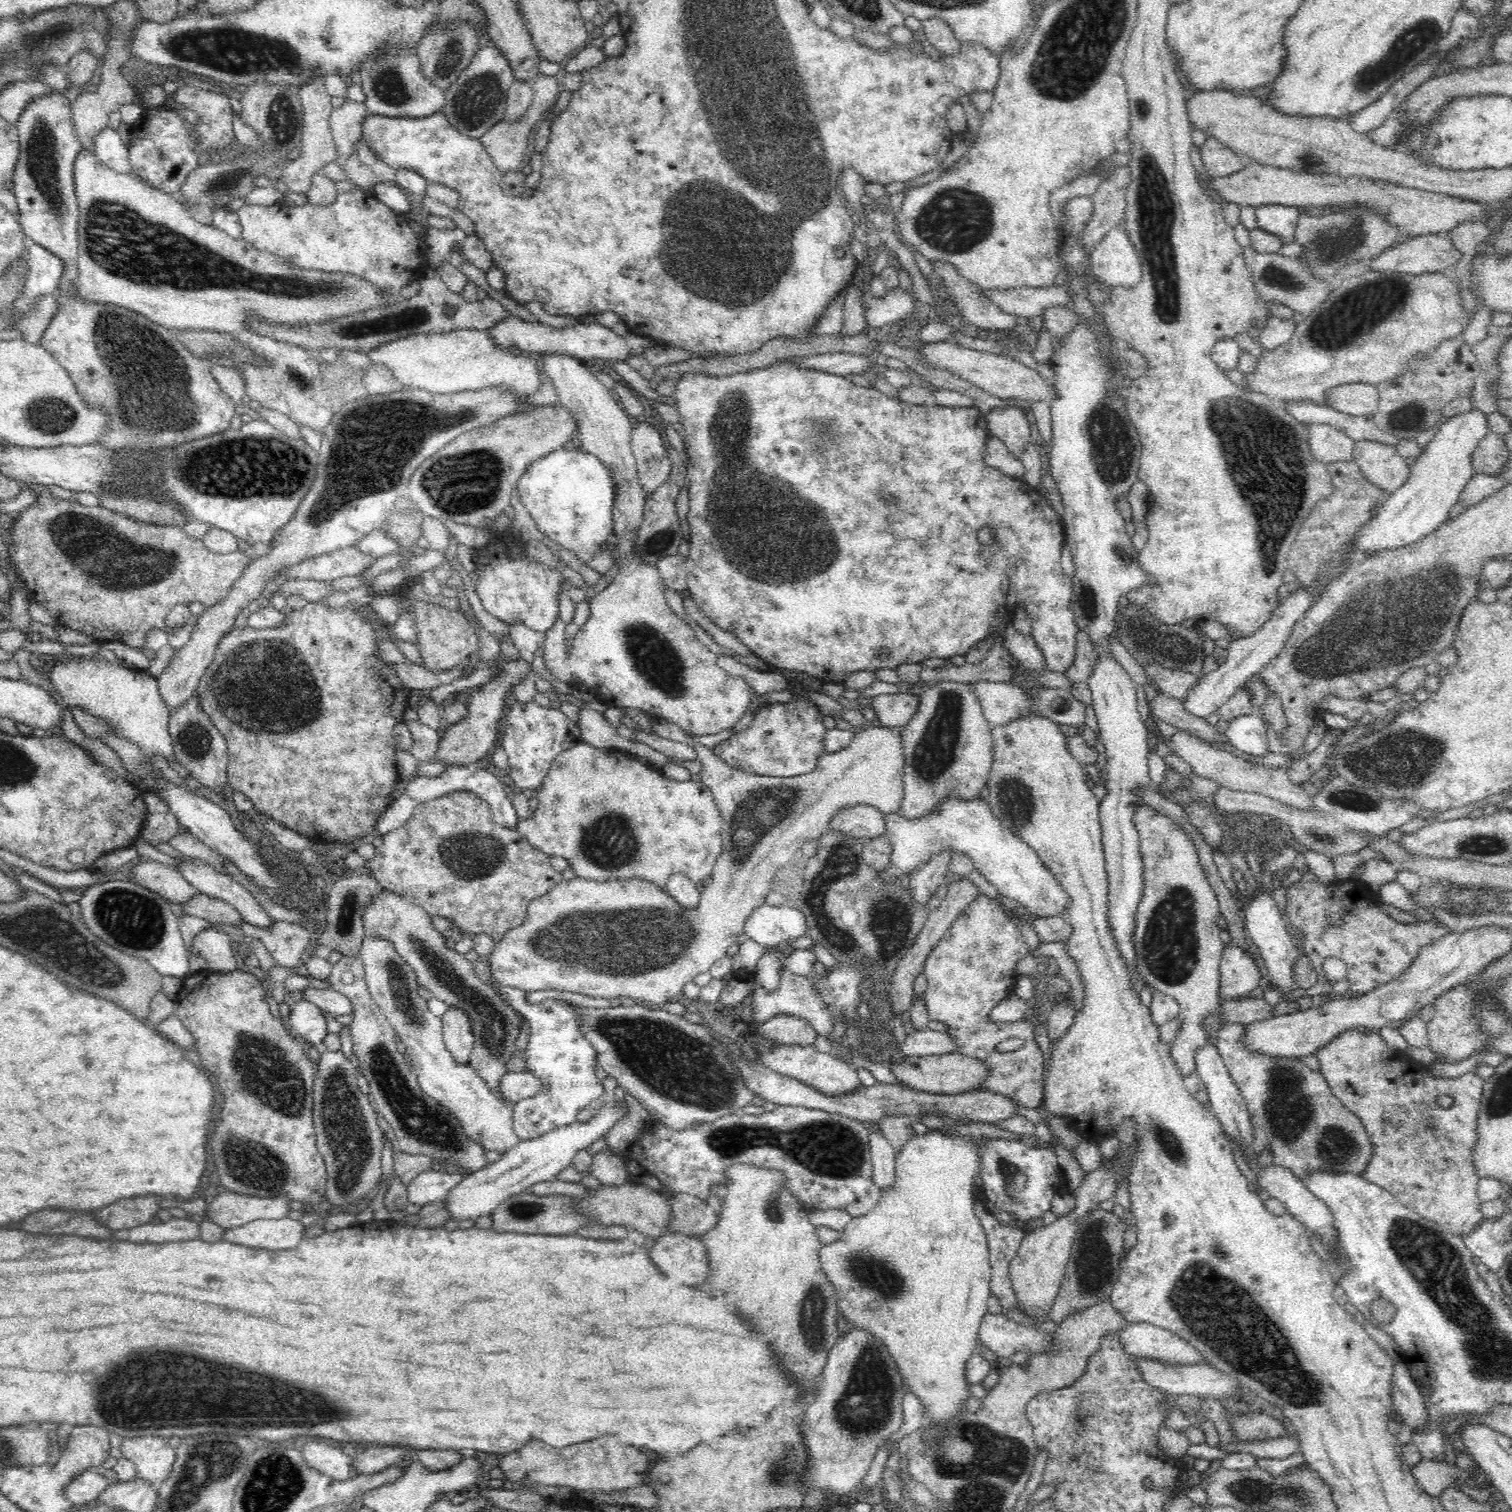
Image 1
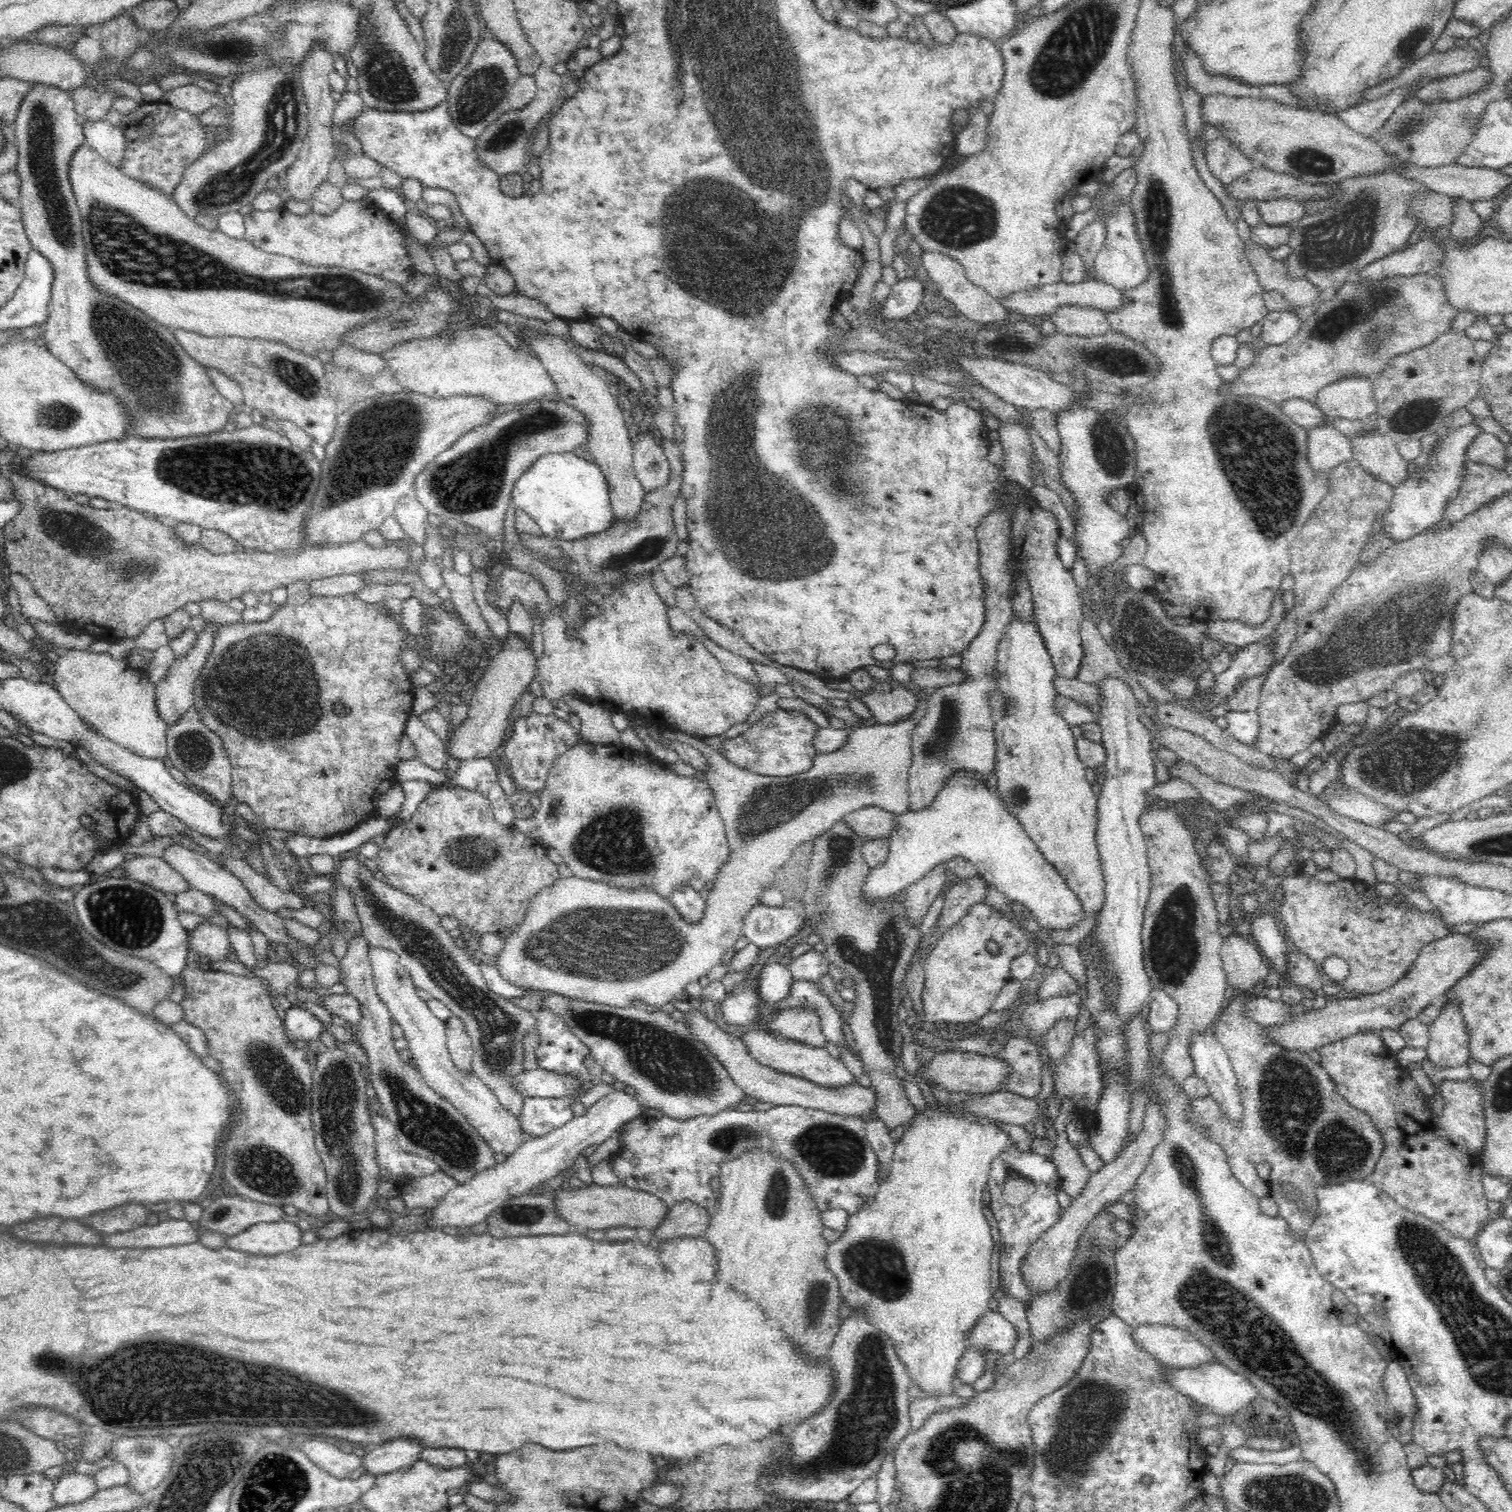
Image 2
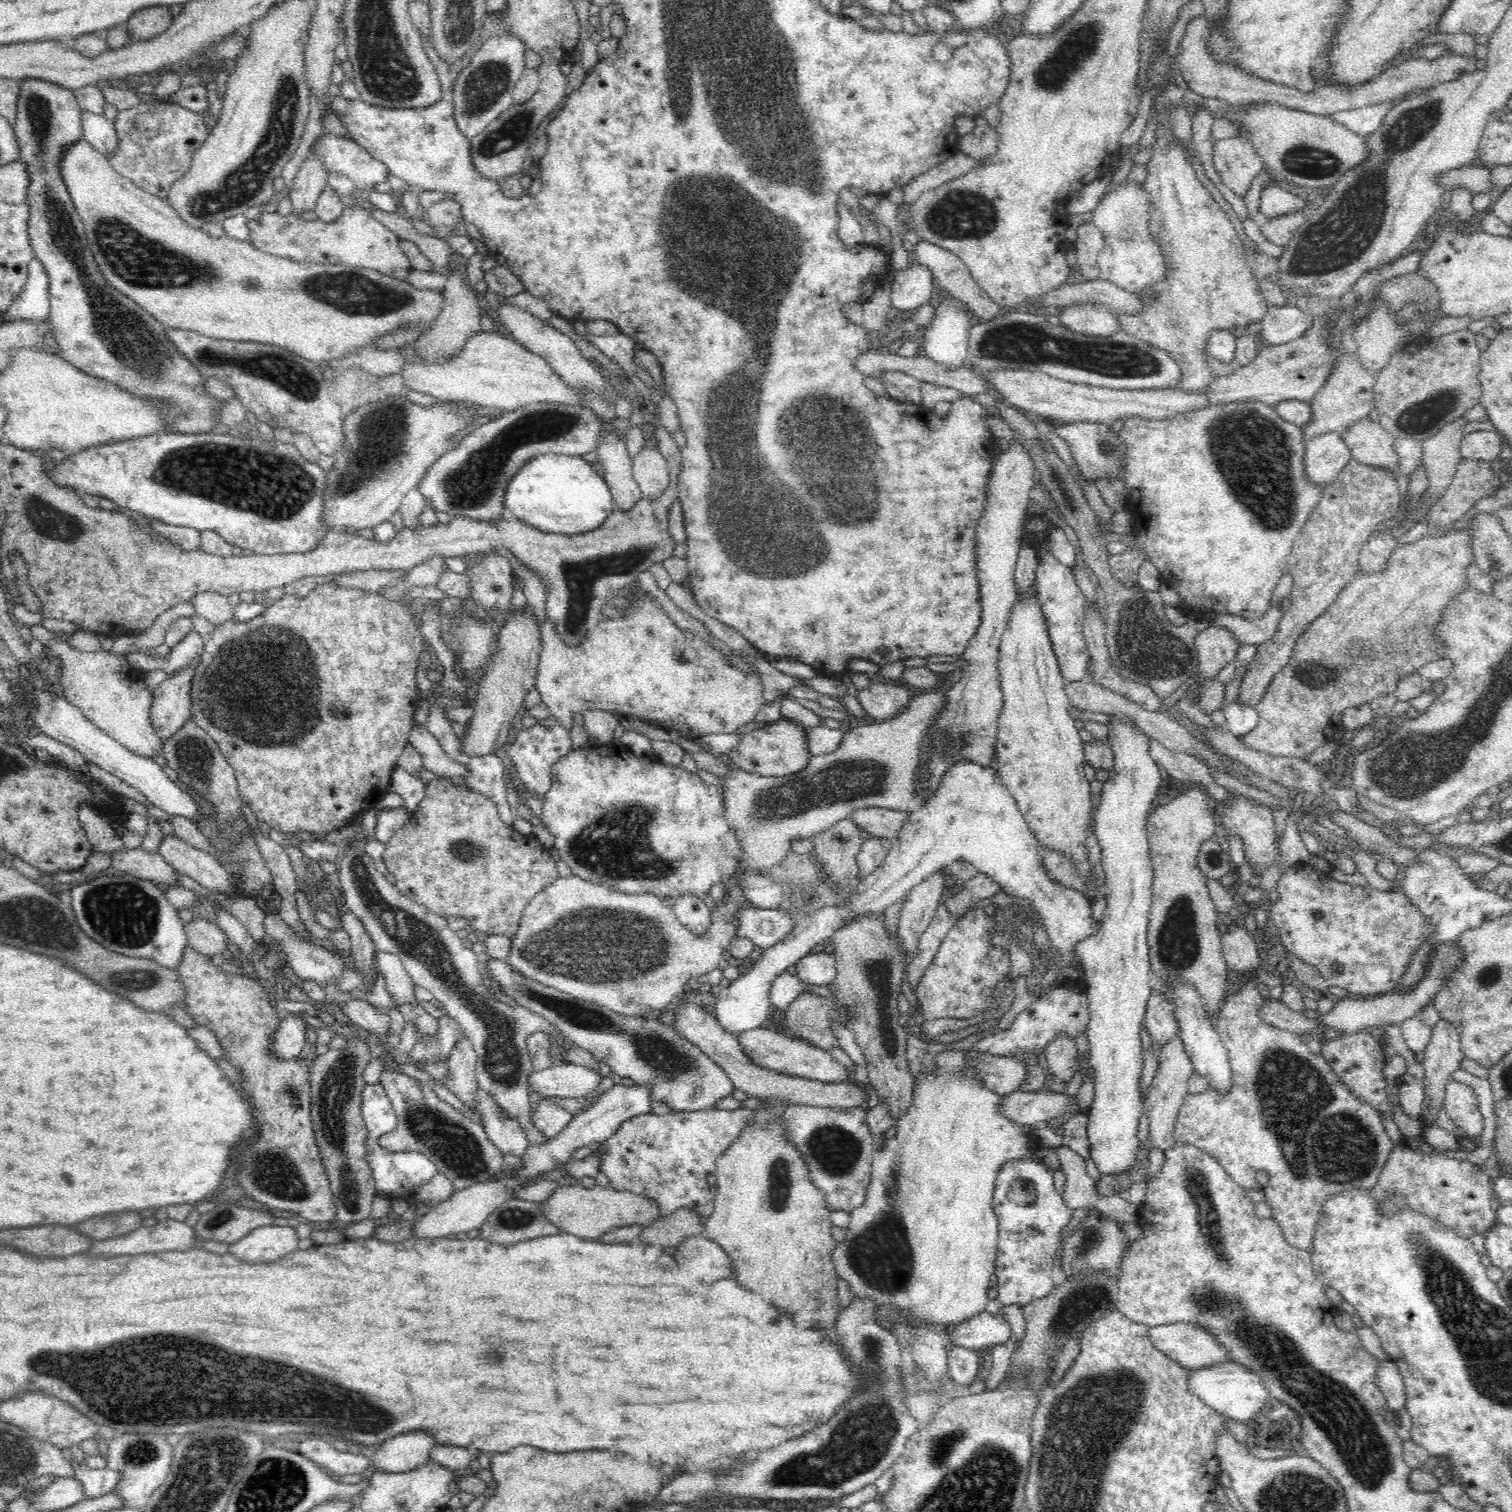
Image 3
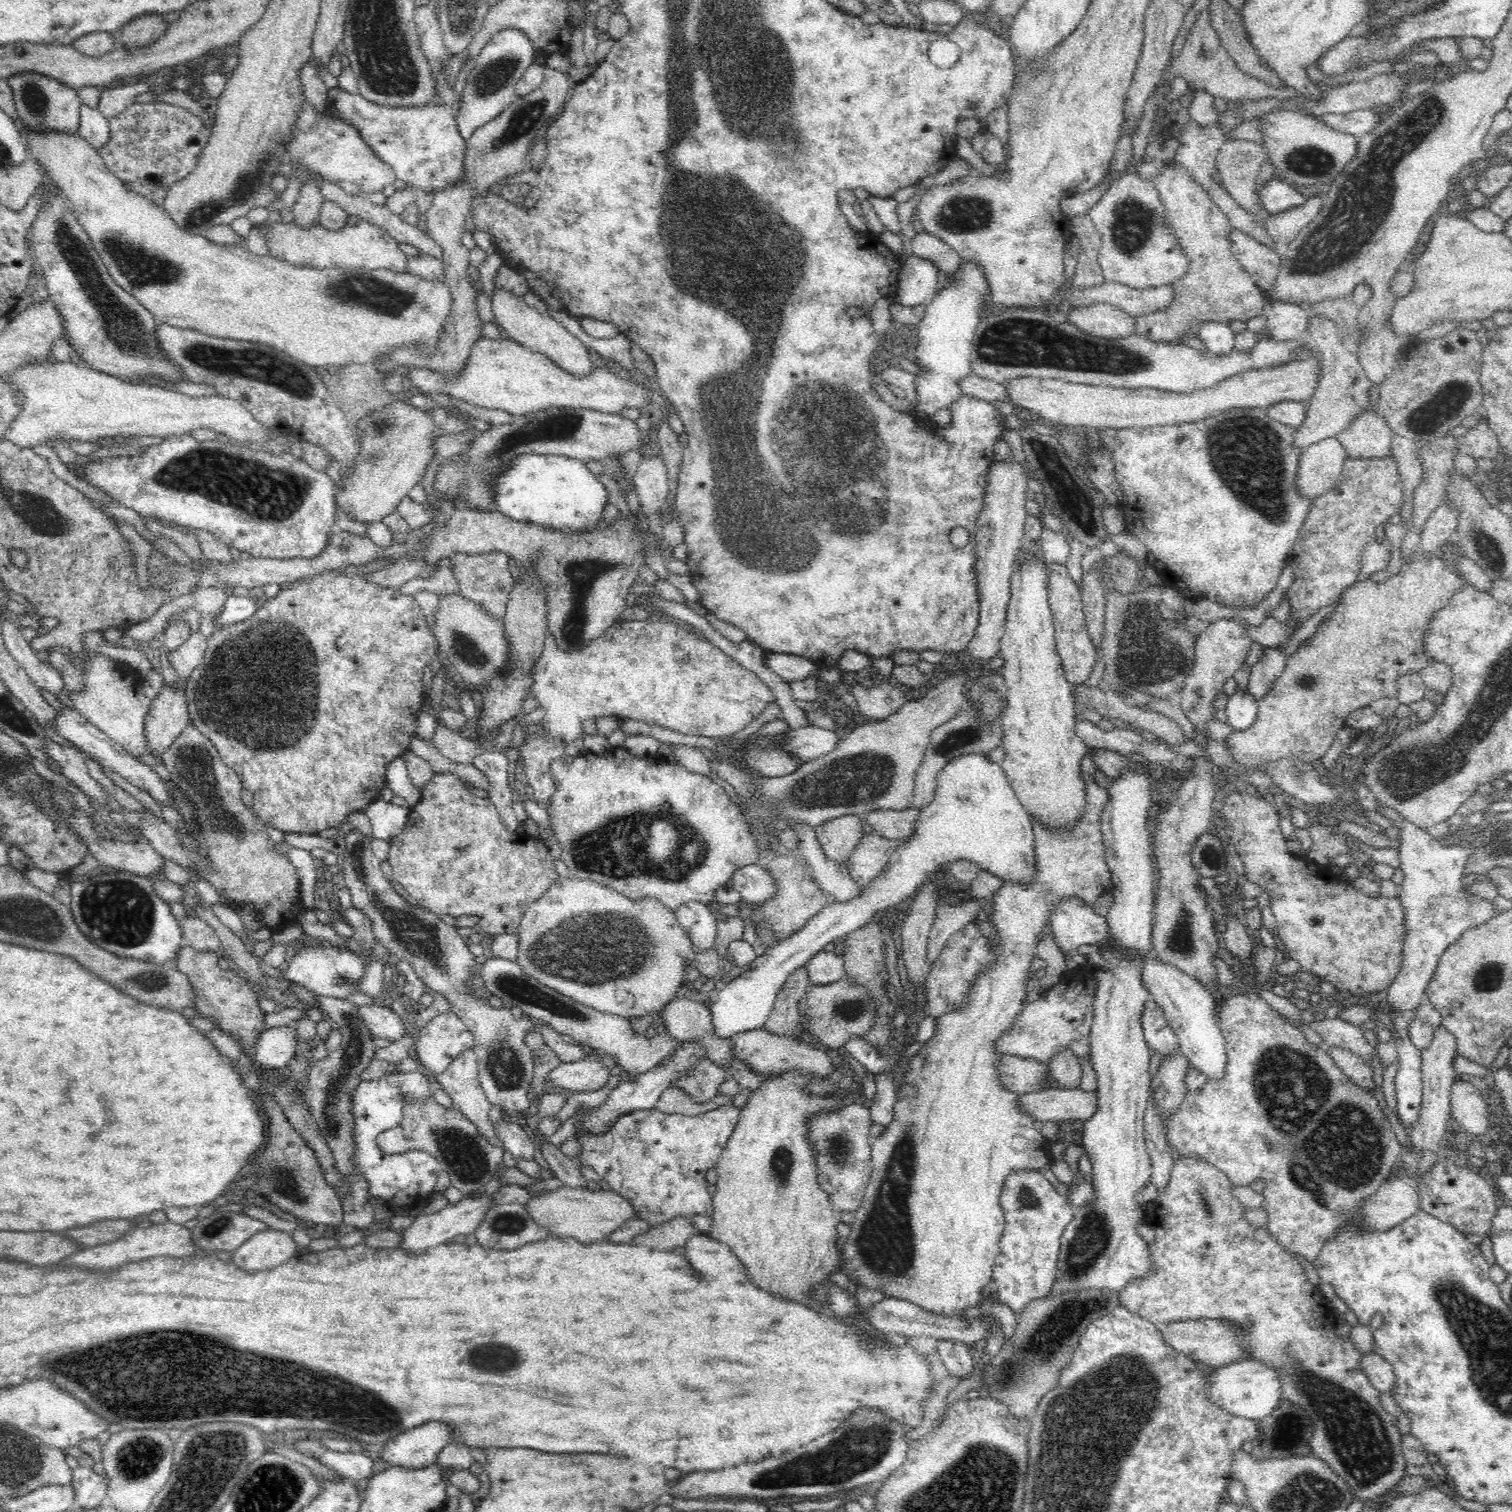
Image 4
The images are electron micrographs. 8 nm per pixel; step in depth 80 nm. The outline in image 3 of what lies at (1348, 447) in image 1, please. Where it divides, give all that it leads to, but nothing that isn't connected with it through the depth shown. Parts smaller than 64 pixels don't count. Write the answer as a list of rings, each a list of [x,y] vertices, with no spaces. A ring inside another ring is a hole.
[[[1341,432],[1322,434],[1306,441],[1305,473],[1316,486],[1325,486],[1338,478],[1351,458]]]

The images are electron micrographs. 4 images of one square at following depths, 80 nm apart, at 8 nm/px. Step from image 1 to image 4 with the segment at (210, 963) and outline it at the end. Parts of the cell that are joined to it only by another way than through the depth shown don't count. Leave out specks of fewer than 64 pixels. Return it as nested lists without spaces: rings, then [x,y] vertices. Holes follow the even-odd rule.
[[[184,917],[179,921],[182,929],[181,946],[190,946],[199,951],[217,952],[221,948],[221,940],[214,928],[199,917]]]

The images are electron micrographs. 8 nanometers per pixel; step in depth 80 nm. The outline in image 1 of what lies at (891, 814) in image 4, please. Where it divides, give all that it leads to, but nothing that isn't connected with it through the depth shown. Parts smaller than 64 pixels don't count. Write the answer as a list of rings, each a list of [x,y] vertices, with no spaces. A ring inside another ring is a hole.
[[[857,805],[838,812],[828,828],[864,842],[885,835],[886,820],[880,810]]]

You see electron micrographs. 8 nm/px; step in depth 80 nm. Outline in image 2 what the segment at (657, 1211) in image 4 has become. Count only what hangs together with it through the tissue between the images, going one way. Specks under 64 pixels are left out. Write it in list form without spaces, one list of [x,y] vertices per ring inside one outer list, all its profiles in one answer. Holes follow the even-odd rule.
[[[775,1105],[766,1111],[725,1110],[713,1115],[700,1115],[688,1120],[670,1116],[640,1117],[626,1121],[620,1135],[620,1146],[611,1157],[611,1167],[622,1186],[649,1192],[664,1201],[670,1209],[682,1200],[691,1200],[702,1208],[714,1206],[717,1193],[712,1182],[720,1174],[720,1163],[732,1160],[741,1152],[758,1147],[770,1151],[774,1157],[788,1159],[796,1165],[800,1177],[806,1181],[808,1191],[821,1211],[842,1209],[854,1214],[877,1191],[877,1156],[867,1139],[867,1123],[862,1117],[842,1116],[803,1106]]]

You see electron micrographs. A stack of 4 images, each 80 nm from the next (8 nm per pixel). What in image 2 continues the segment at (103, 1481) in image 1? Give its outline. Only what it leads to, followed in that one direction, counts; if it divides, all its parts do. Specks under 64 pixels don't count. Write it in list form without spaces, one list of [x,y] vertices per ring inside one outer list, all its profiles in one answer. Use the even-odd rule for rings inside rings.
[[[70,1473],[62,1475],[53,1490],[54,1502],[66,1506],[86,1500],[97,1491],[95,1480],[87,1474]]]

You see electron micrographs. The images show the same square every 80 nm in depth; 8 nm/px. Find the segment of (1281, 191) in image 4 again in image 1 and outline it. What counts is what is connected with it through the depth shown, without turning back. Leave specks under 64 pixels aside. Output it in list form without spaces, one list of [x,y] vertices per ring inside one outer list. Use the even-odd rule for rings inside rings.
[[[1267,204],[1255,208],[1257,225],[1260,229],[1282,239],[1282,244],[1294,240],[1302,209],[1295,206]]]

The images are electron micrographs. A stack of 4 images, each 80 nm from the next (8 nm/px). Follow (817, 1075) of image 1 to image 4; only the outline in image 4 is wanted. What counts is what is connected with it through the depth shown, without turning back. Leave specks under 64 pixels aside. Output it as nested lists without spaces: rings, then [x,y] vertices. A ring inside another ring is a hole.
[[[762,1028],[748,1030],[730,1039],[736,1061],[744,1063],[752,1072],[757,1072],[758,1074],[779,1075],[796,1069],[796,1071],[810,1073],[810,1075],[830,1077],[837,1070],[834,1064],[835,1059],[829,1051],[818,1045],[811,1045],[804,1040],[770,1034]]]

